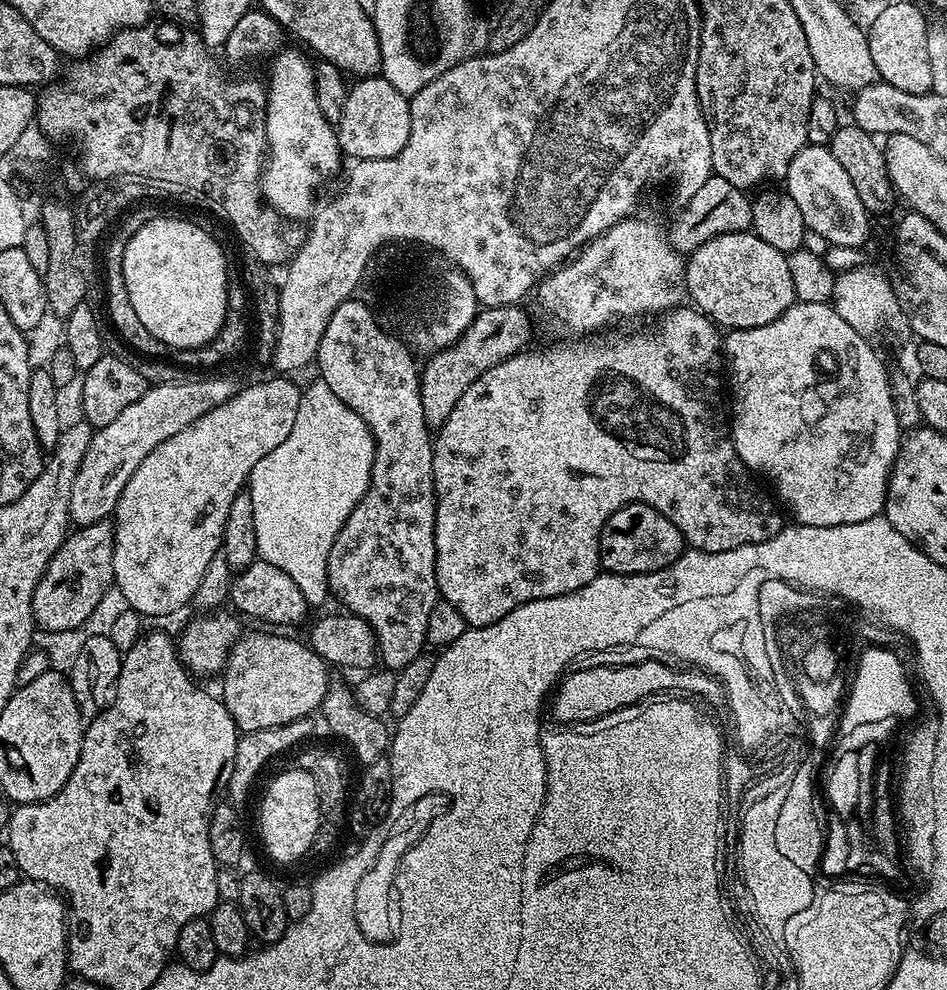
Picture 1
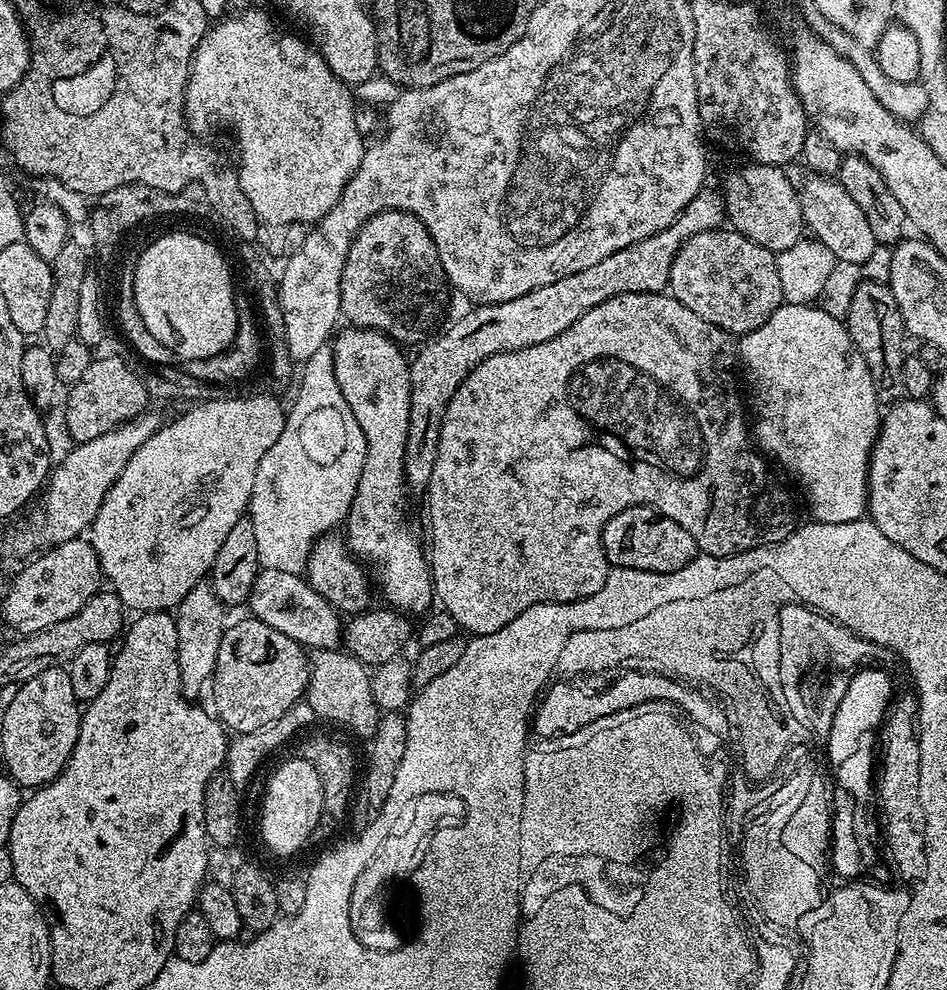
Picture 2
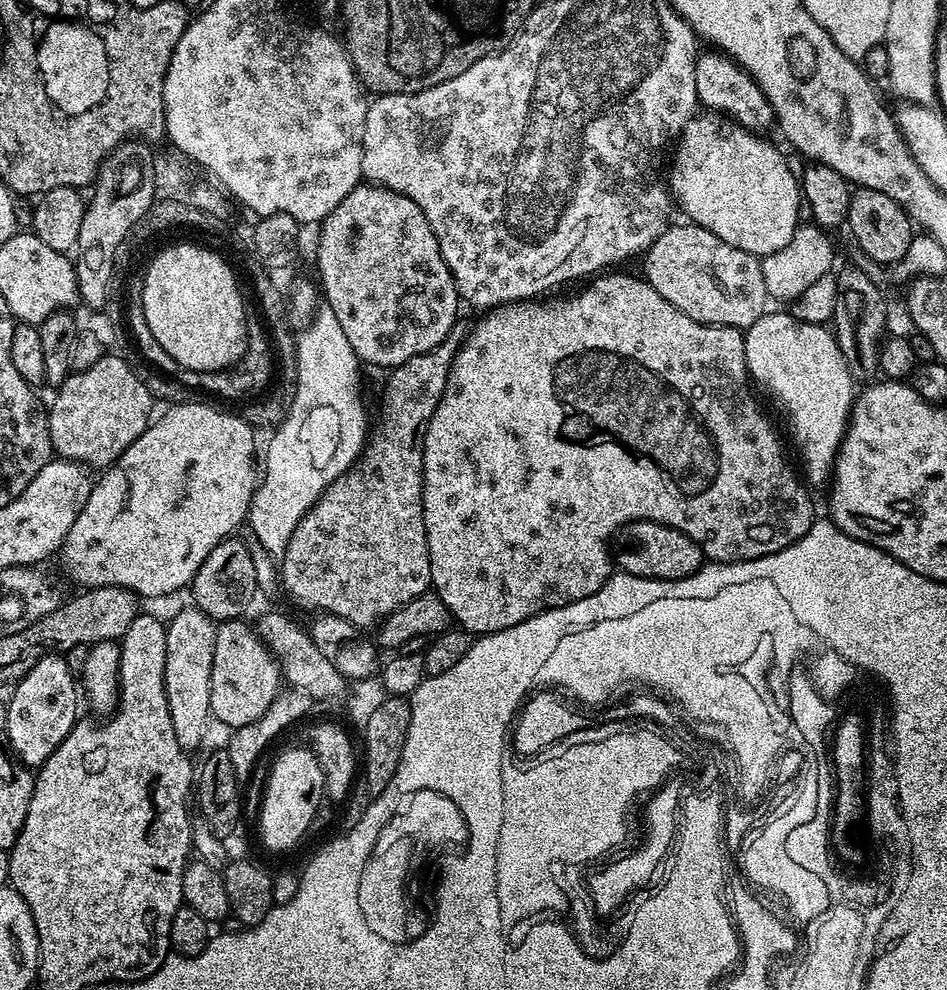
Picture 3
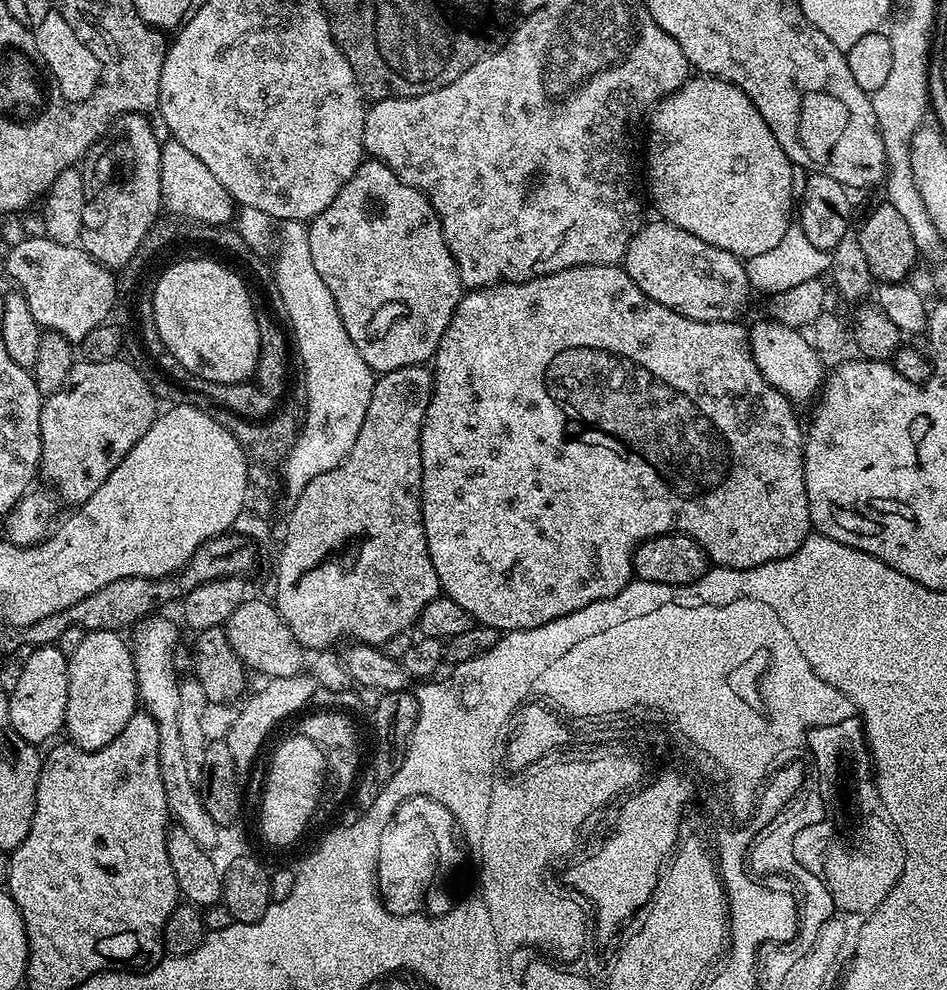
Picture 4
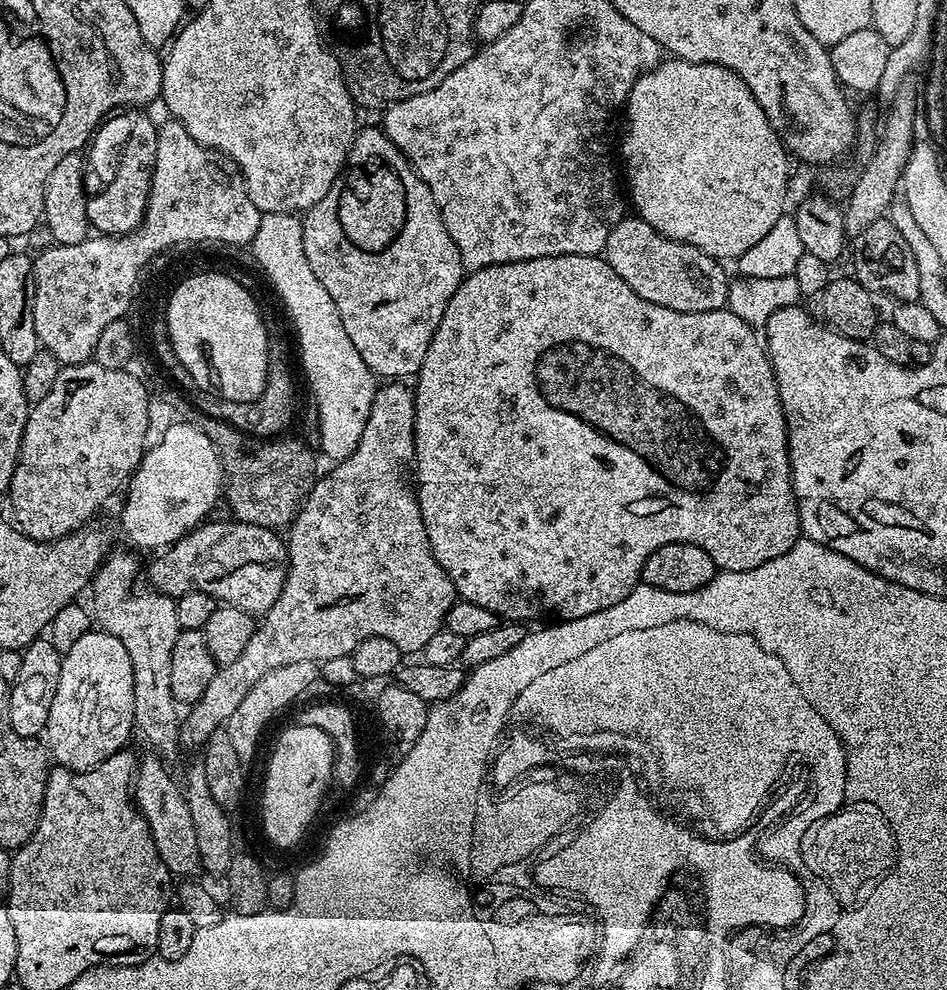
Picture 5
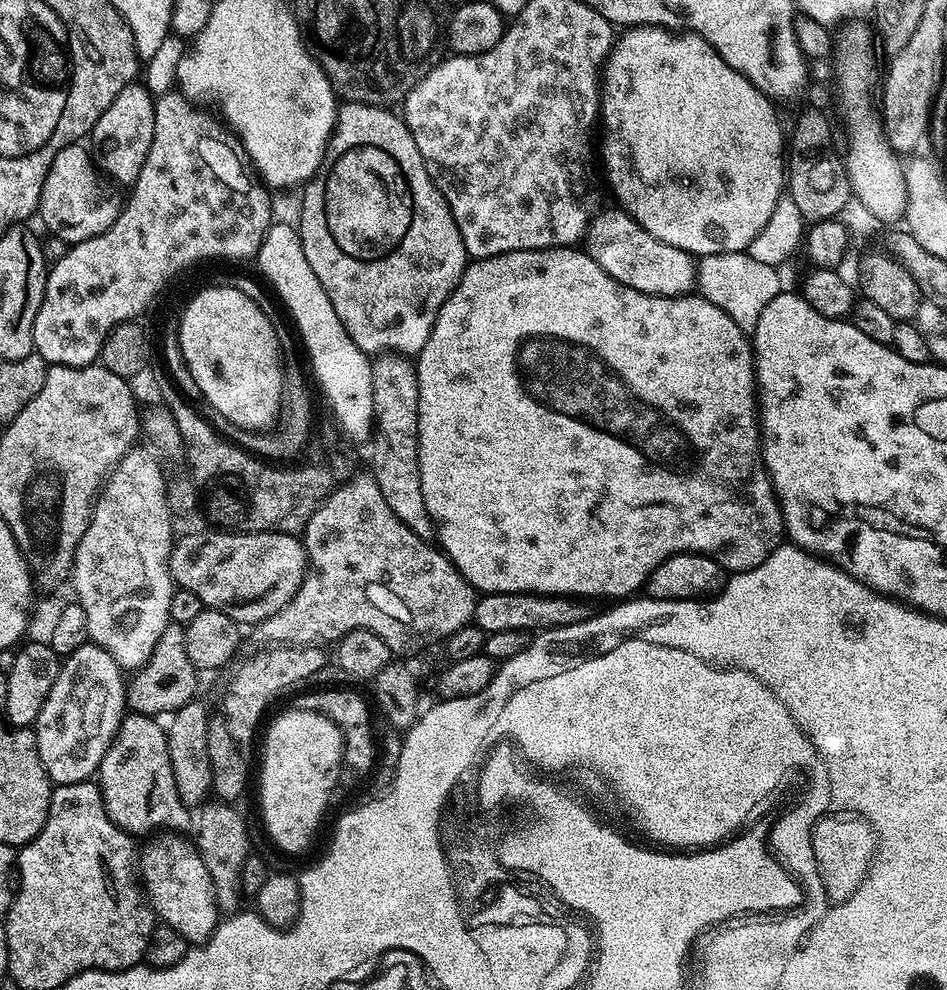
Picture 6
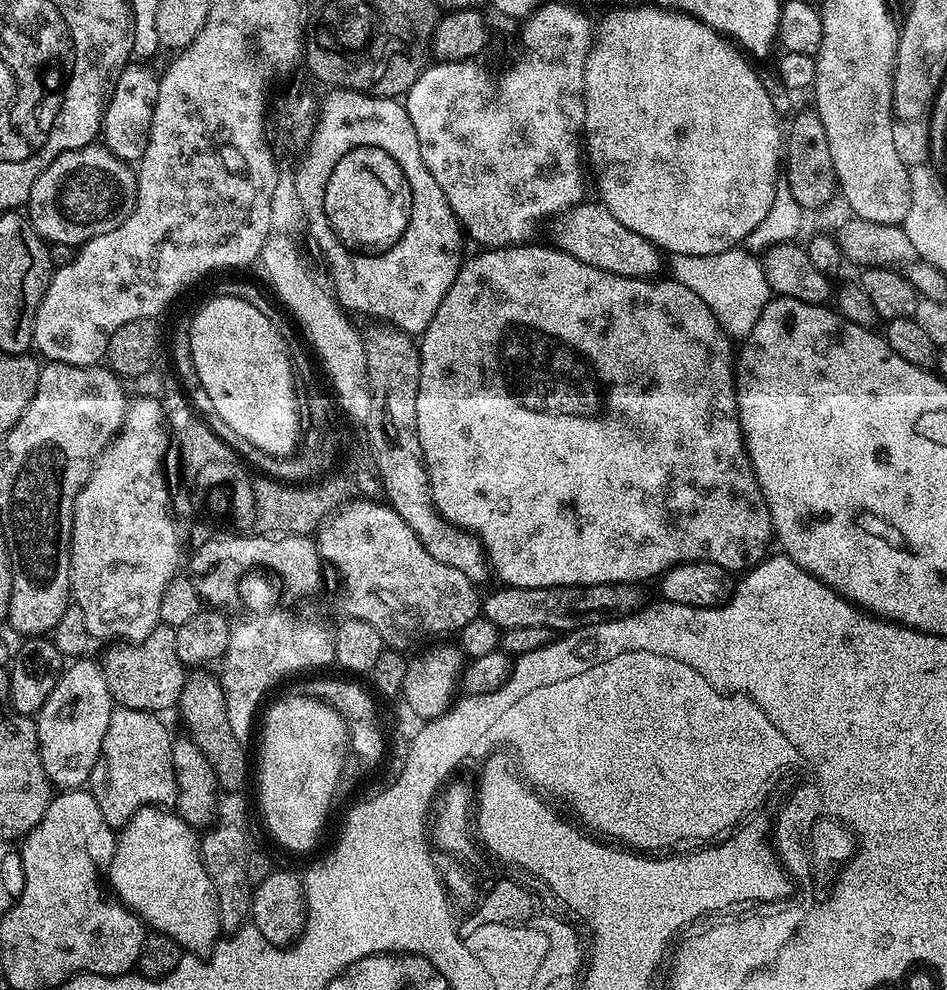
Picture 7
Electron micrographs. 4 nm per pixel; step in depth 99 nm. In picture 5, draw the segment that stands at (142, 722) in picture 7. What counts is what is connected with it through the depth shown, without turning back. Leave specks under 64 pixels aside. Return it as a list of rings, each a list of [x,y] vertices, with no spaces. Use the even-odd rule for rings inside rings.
[[[148,754],[138,764],[134,777],[134,803],[150,826],[150,834],[158,846],[158,854],[169,872],[176,878],[196,878],[201,875],[198,838],[194,834],[194,818],[190,818],[188,804],[184,801],[181,785],[168,774],[163,759]]]

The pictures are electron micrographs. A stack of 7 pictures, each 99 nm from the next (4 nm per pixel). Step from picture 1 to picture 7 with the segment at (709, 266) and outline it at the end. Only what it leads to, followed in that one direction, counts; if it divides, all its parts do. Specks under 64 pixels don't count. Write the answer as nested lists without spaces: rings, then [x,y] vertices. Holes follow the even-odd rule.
[[[581,202],[563,217],[564,225],[560,228],[558,247],[566,254],[578,258],[578,262],[586,262],[595,268],[613,272],[619,276],[630,278],[652,278],[660,268],[661,249],[651,244],[642,234],[634,234],[634,230],[622,226],[614,214],[604,207],[603,203],[588,204]]]

